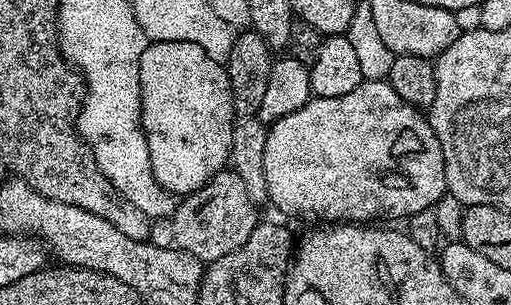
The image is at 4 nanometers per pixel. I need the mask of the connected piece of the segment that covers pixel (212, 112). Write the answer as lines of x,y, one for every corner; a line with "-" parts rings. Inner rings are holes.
166,41
165,43
149,42
142,53
140,62
140,100
142,101
142,125
144,126
144,136
150,149
150,165
154,169
154,177
158,185
162,185
166,190
172,192
177,197
187,197
199,187
205,187
213,177
229,166
232,153
232,129
234,126
234,112
232,110
232,90
230,89
230,77
225,64
214,61
198,45
182,41

